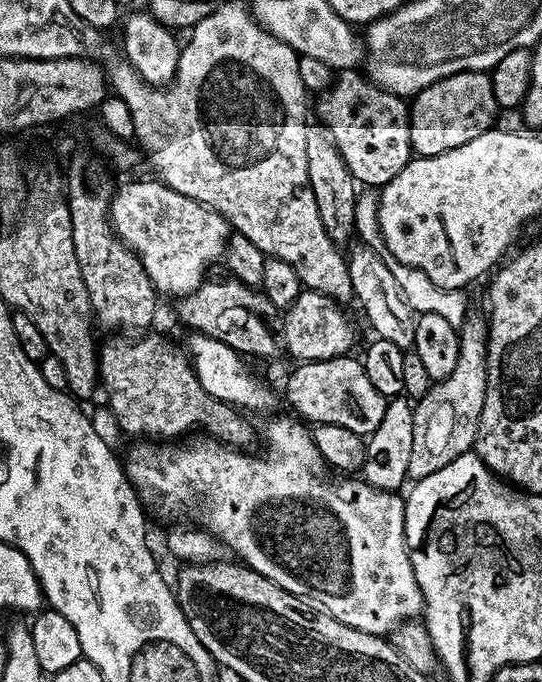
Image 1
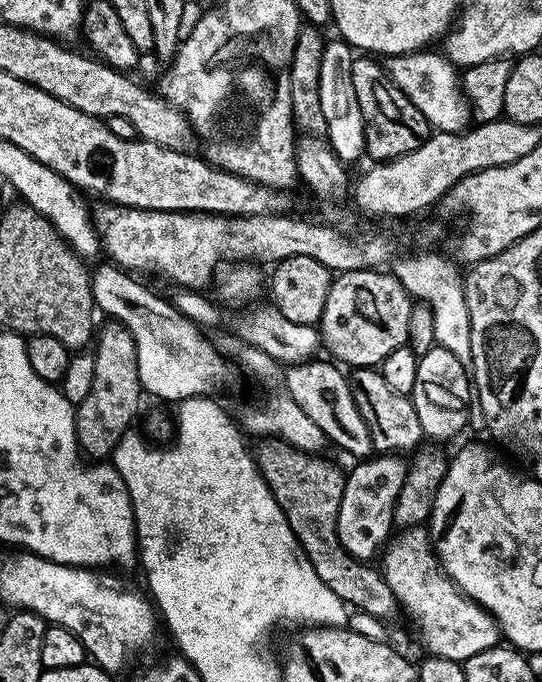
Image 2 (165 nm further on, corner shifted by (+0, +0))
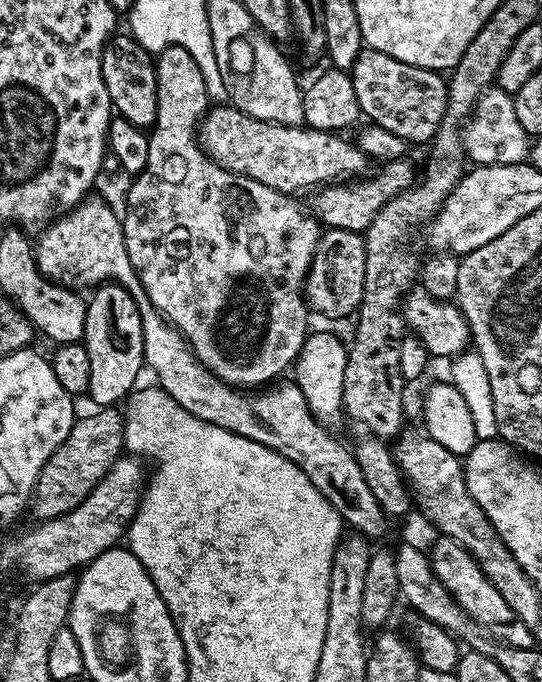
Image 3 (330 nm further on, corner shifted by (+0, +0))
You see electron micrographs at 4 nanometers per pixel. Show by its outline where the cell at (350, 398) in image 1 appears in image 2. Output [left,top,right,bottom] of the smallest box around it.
[350,368,425,454]

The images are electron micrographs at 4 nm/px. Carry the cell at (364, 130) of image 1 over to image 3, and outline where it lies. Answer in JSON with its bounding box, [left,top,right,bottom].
[350,47,448,145]

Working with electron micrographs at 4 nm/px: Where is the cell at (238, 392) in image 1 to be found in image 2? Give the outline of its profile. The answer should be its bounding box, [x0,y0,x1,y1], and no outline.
[91,261,230,404]

